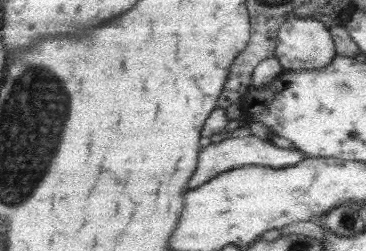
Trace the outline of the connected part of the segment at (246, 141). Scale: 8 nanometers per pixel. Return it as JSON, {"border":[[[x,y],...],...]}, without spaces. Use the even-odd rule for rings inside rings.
{"border":[[[258,136],[221,138],[215,142],[210,142],[208,146],[201,150],[199,165],[194,176],[188,183],[188,188],[192,190],[200,186],[207,185],[214,177],[220,173],[228,172],[230,169],[239,169],[244,165],[267,166],[273,169],[283,169],[289,166],[296,166],[308,156],[296,147],[289,149],[280,148],[272,141],[261,140]]]}

